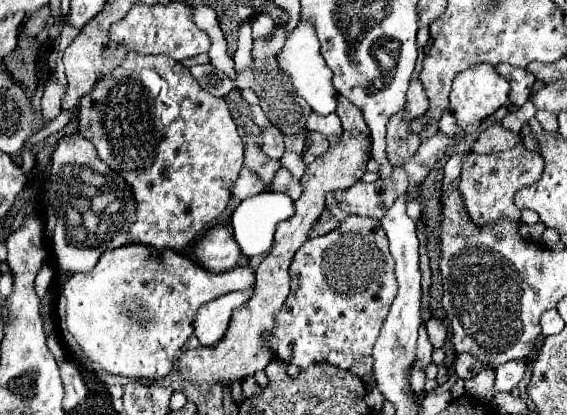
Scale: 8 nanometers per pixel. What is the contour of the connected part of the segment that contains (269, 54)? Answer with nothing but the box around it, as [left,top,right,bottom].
[237,26,311,136]

